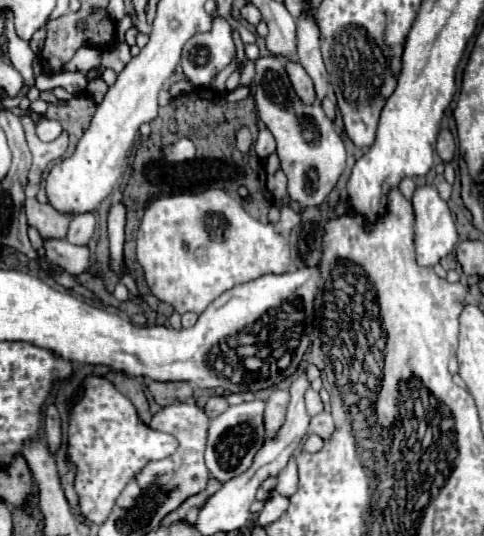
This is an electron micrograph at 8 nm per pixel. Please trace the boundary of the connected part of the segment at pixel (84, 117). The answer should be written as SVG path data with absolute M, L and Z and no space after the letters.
M77 95L63 105L49 105L45 117L63 123L63 129L69 133L69 149L75 149L77 141L83 137L95 115L95 107L97 103L91 95Z

